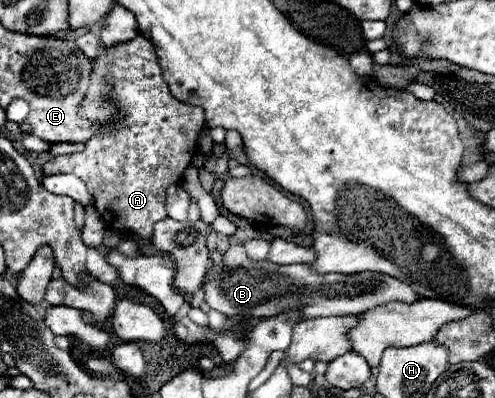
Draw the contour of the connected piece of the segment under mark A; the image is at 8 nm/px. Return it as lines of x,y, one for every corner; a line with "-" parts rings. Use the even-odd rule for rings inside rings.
138,35
134,41
118,45
116,49
106,49
94,61
92,83
88,89
88,97
80,107
80,115
96,121
108,121
108,129
92,137
82,153
58,155
42,165
42,171
48,175
72,173
80,177
88,185
88,191
94,197
94,205
104,217
108,229
130,229
148,239
152,235
154,223
166,219
166,189
182,179
182,171
190,165
192,155
196,153
198,133
204,125
204,109
172,97
166,81
162,79
162,69
158,65
154,45

